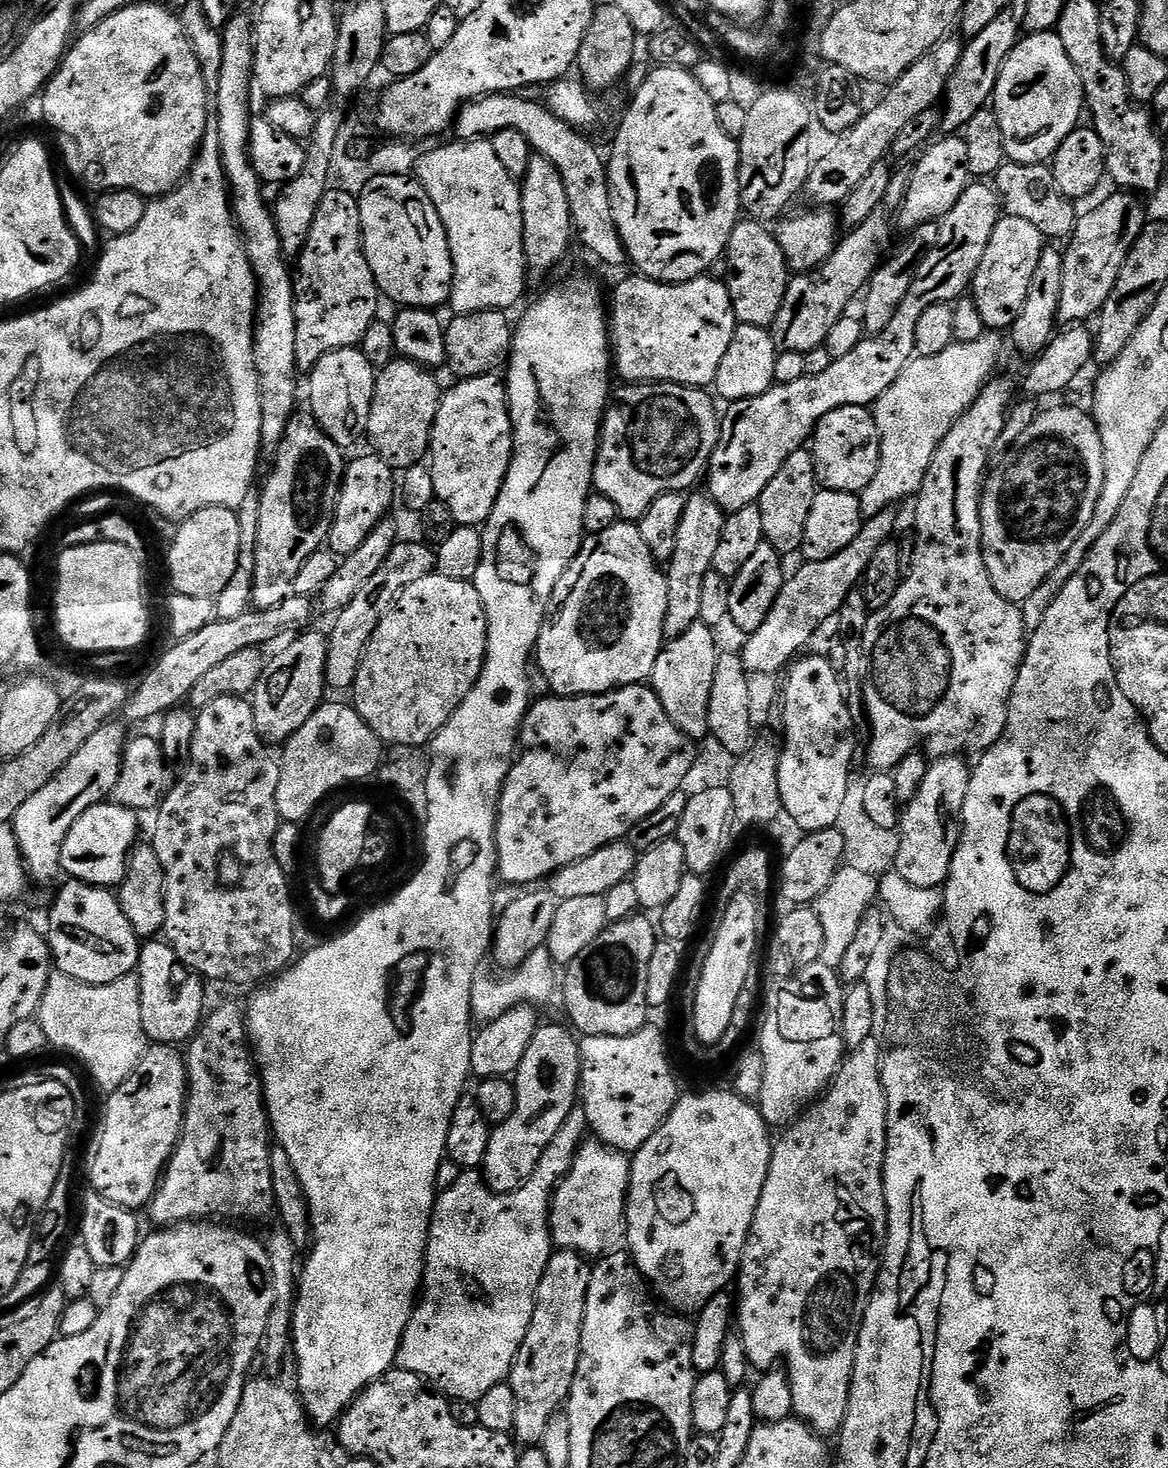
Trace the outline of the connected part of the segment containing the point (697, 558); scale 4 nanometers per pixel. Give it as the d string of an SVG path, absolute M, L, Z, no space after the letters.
M693 491L685 502L685 513L678 525L678 538L674 554L666 564L668 578L668 601L666 602L666 626L664 635L668 640L677 640L690 626L698 623L702 599L702 582L706 574L712 571L714 553L718 550L718 541L722 539L722 526L726 513L716 505L711 495L703 491Z

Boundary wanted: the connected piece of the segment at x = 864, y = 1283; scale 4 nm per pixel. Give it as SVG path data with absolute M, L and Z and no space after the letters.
M875 1035L866 1038L862 1046L851 1049L846 1059L841 1063L840 1071L830 1087L787 1129L788 1132L781 1140L775 1141L772 1149L770 1170L766 1174L766 1186L762 1186L762 1198L756 1207L752 1228L748 1231L748 1241L740 1259L738 1279L734 1289L734 1324L738 1335L742 1338L742 1346L746 1346L749 1365L753 1369L772 1370L777 1367L780 1356L784 1359L792 1393L794 1394L793 1413L805 1424L812 1425L814 1432L821 1434L839 1433L844 1425L850 1386L852 1385L852 1371L856 1347L860 1341L860 1327L864 1321L864 1311L868 1305L868 1298L876 1286L876 1277L880 1274L882 1253L888 1238L888 1207L884 1197L884 1151L888 1145L888 1099L884 1093L884 1083L880 1077L882 1067L882 1044Z

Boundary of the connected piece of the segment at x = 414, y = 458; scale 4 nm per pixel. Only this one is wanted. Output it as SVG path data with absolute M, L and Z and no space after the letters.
M393 358L386 367L379 369L374 390L372 413L368 423L367 439L372 439L375 455L384 459L393 470L403 470L421 463L429 455L432 442L432 424L440 409L442 387L435 380L433 373L423 364L415 364L413 360Z

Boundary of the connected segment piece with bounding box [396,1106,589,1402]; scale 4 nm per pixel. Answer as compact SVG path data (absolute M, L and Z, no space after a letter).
M574 1107L566 1122L562 1122L562 1130L554 1134L554 1142L546 1146L546 1154L542 1154L534 1174L518 1190L492 1192L479 1171L464 1170L450 1190L437 1195L428 1231L422 1299L406 1326L396 1355L396 1364L403 1371L429 1380L452 1400L473 1402L480 1400L486 1390L494 1390L494 1386L509 1379L526 1330L530 1330L530 1318L534 1318L538 1282L542 1282L548 1257L554 1251L550 1227L552 1193L570 1170L577 1150L585 1143L584 1132L588 1131L586 1110Z

